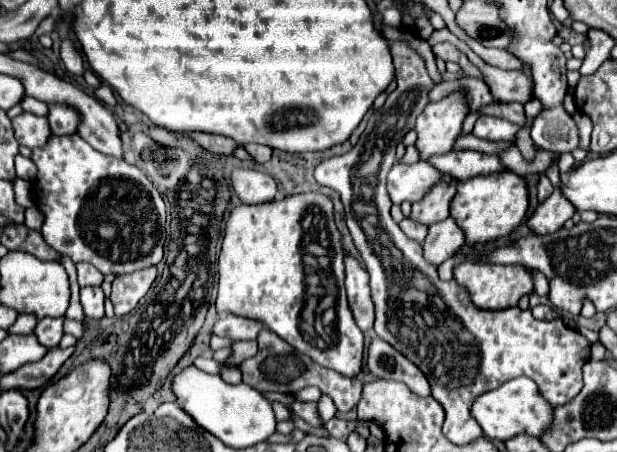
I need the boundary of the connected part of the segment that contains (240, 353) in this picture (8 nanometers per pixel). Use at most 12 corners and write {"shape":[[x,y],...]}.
{"shape":[[256,340],[237,341],[231,357],[223,362],[239,365],[258,351]]}

